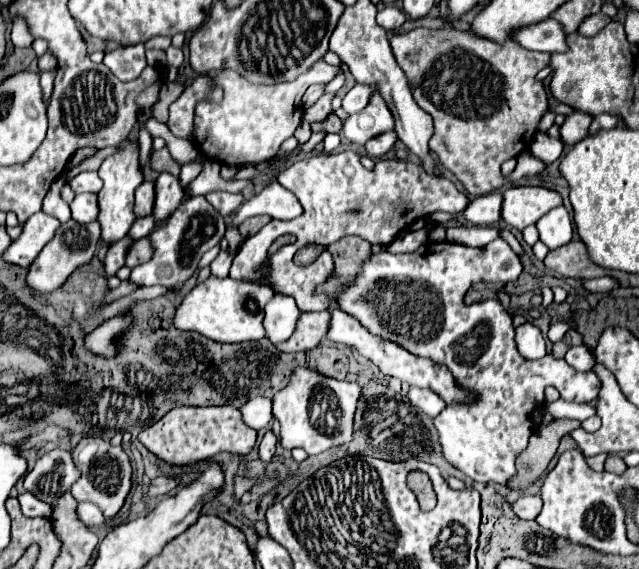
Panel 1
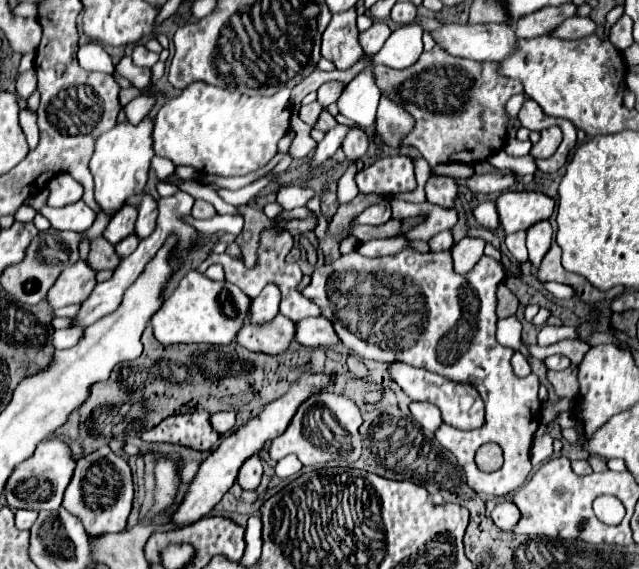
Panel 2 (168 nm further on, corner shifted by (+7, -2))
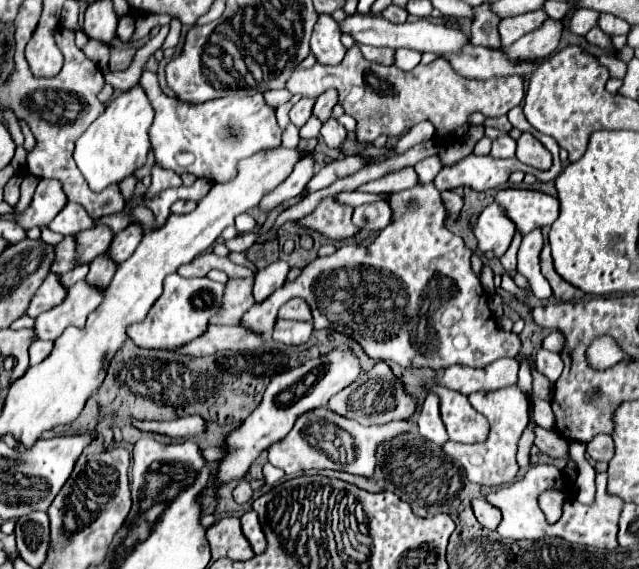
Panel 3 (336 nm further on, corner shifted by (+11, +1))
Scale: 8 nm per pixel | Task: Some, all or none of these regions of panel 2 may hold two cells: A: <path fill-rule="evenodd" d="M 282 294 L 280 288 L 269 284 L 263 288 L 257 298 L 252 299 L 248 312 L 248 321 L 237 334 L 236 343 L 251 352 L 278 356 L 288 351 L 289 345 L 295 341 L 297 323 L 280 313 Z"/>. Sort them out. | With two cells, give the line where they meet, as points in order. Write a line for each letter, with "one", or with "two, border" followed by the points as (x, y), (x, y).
A: two, border (279, 312), (268, 324), (255, 325), (252, 322), (247, 322)

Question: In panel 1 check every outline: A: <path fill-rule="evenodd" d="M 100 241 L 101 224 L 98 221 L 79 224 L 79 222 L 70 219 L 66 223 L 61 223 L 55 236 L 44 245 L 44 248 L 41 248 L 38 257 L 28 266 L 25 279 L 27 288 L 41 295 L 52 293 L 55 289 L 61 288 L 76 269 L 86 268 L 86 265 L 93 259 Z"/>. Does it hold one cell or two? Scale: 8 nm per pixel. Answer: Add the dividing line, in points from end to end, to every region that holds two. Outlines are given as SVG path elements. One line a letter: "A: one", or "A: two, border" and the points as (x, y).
A: one

